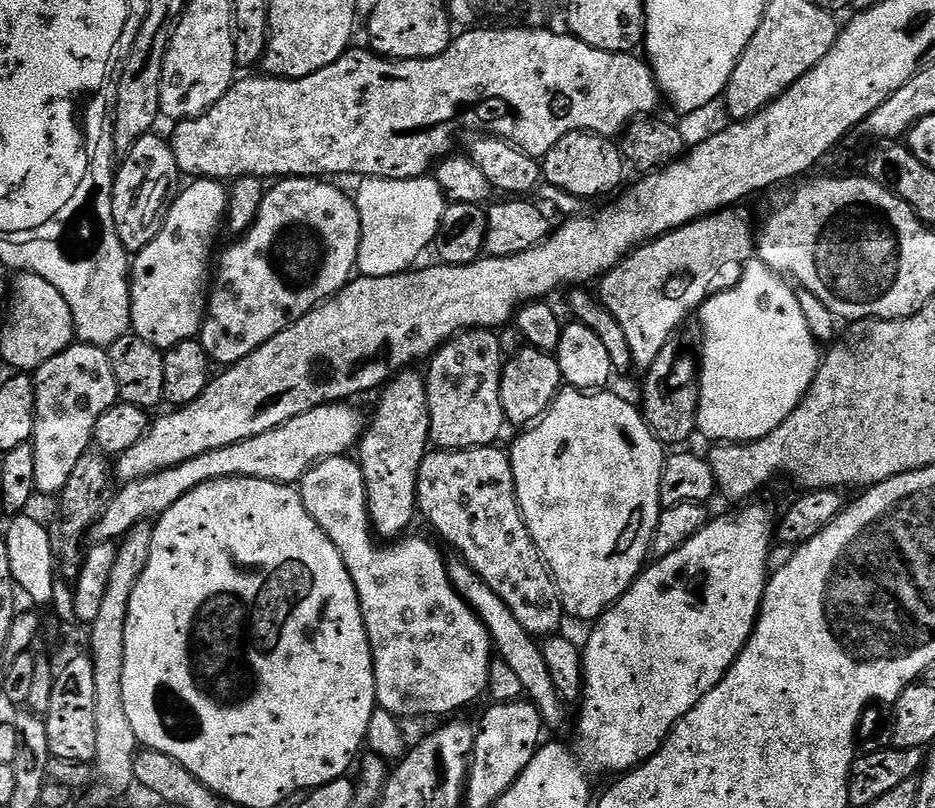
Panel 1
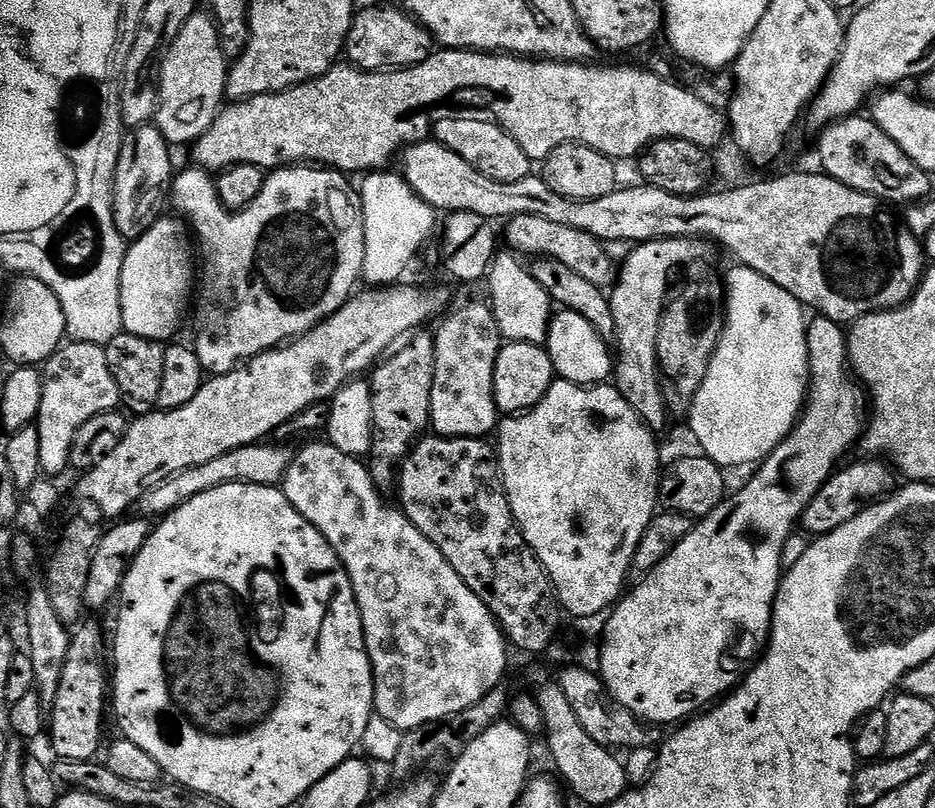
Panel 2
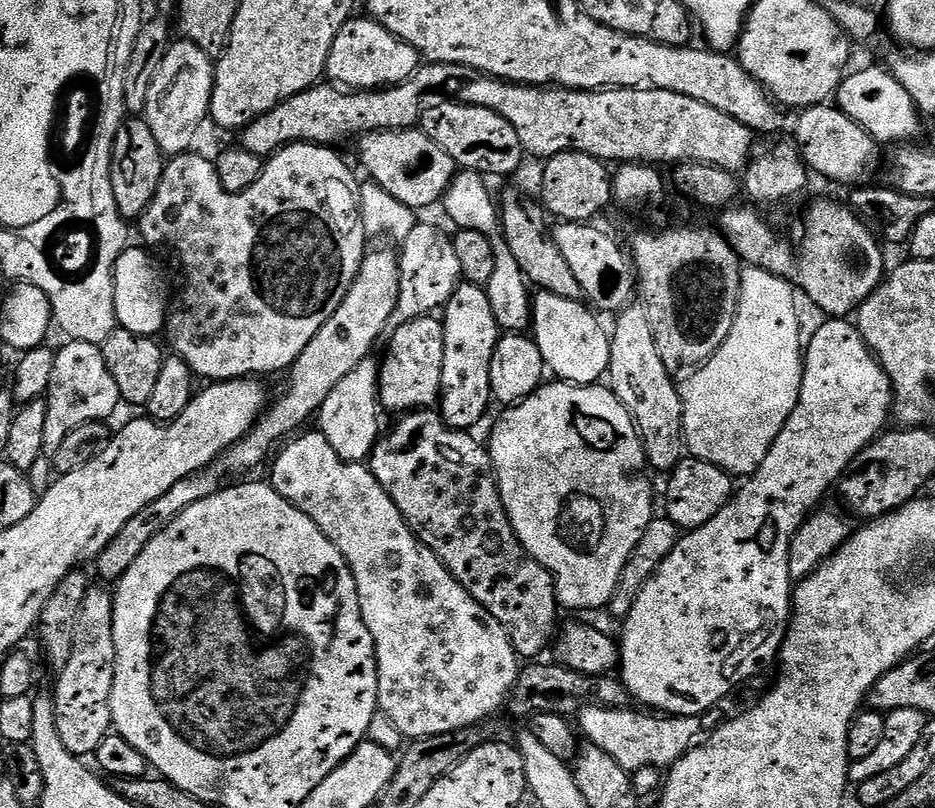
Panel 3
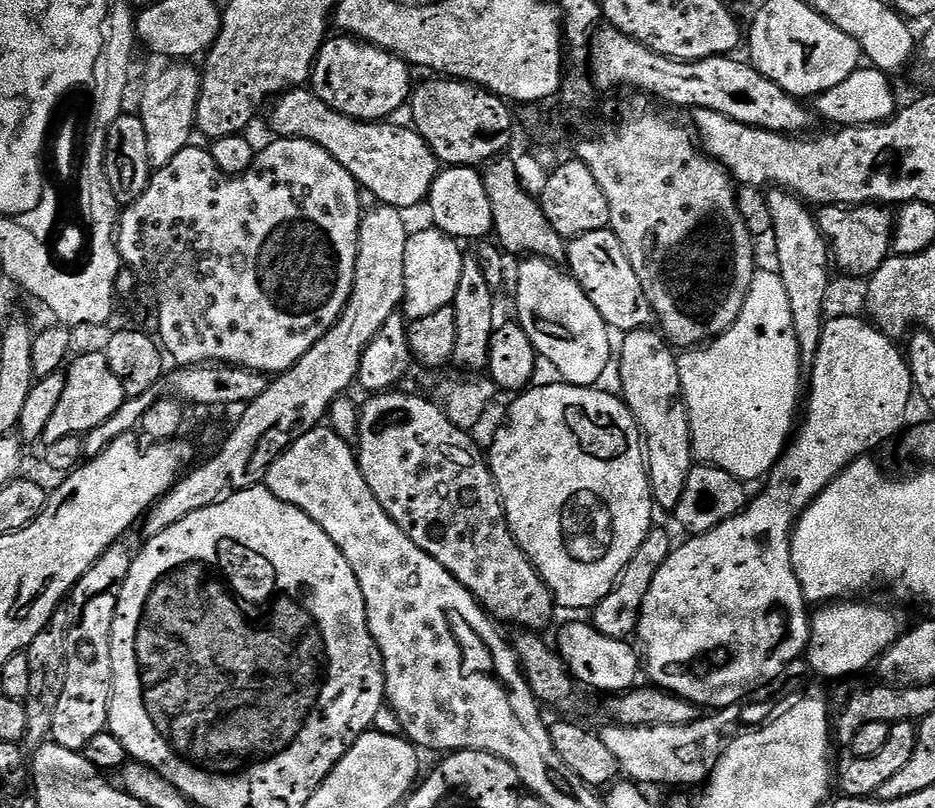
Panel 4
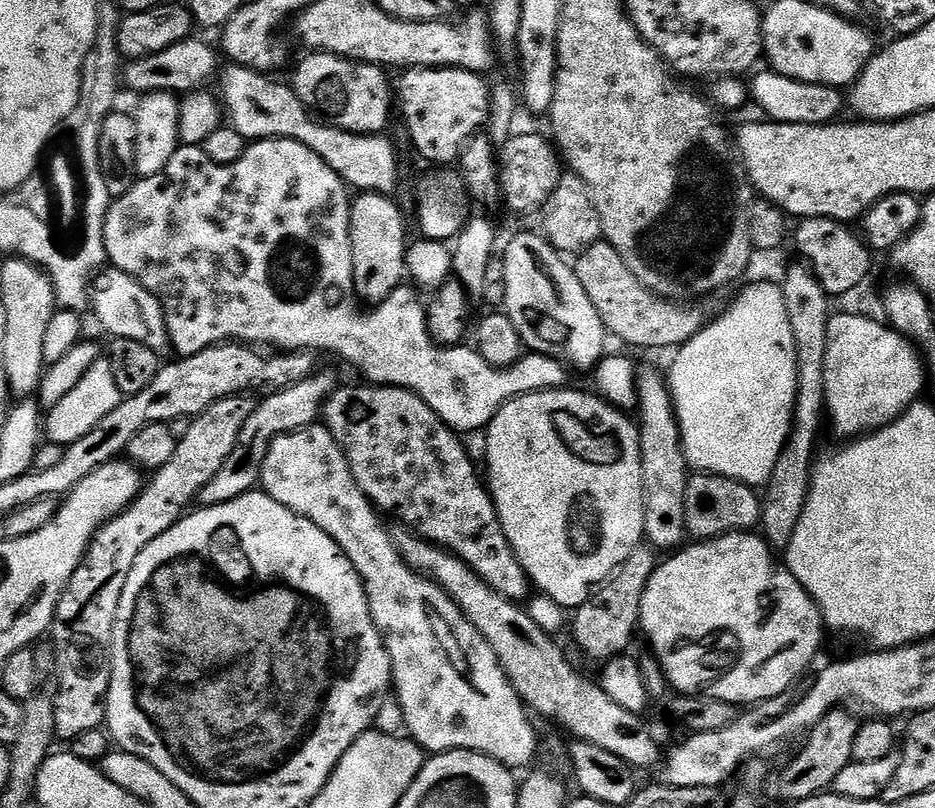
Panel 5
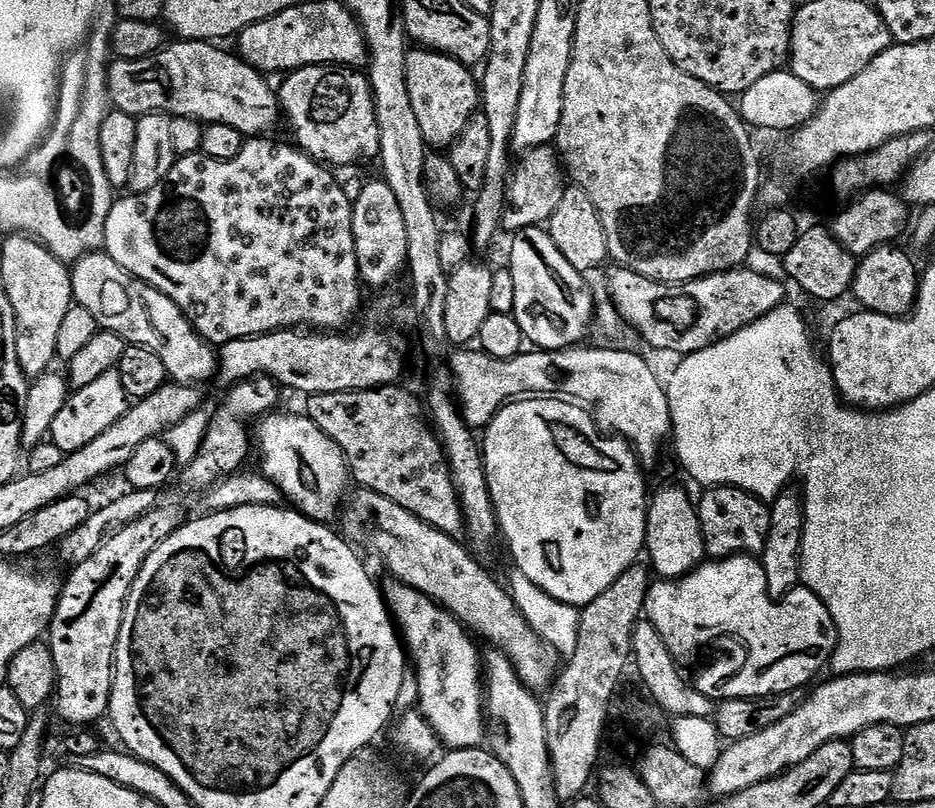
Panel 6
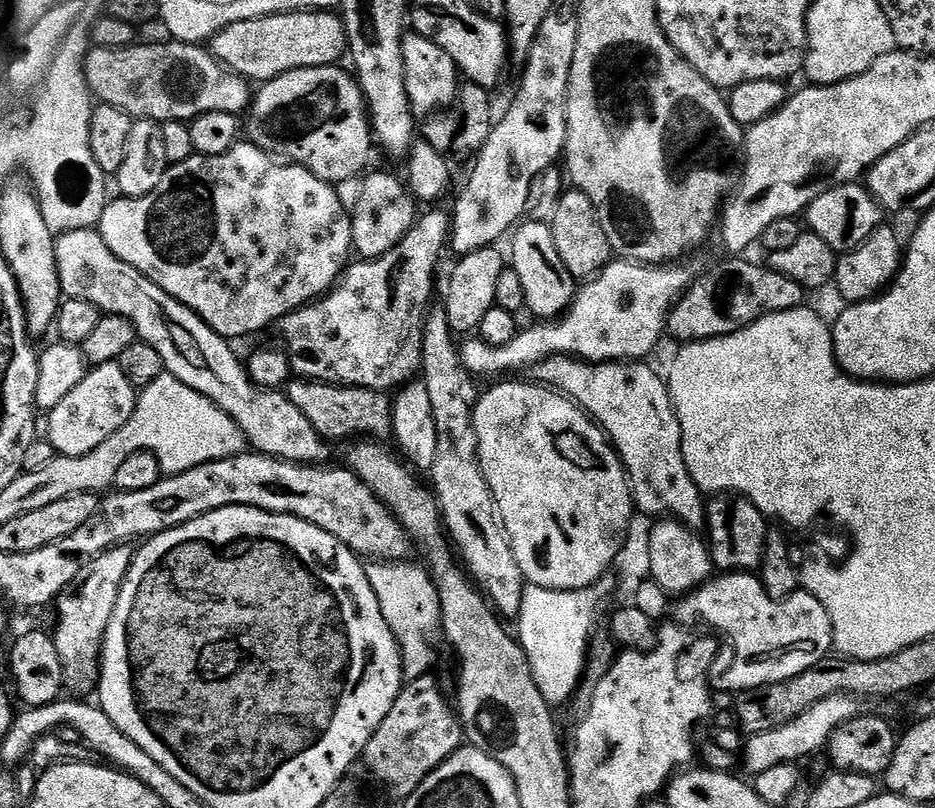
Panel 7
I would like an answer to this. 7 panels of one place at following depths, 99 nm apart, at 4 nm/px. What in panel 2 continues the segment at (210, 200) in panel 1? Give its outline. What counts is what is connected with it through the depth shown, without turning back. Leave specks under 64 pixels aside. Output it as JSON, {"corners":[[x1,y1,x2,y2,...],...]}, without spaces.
{"corners":[[162,216,156,220,146,234,127,247,119,282,123,329,131,336,157,342,169,341,175,334,196,278,189,227,179,217,169,217]]}

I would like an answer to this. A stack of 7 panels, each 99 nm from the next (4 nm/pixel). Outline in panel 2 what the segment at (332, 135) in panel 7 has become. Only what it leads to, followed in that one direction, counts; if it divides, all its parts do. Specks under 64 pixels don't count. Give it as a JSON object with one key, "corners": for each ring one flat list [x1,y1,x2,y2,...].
{"corners":[[403,7,400,8,368,8,359,13,352,21,352,29,348,31,346,56,355,67,363,72,382,72,394,68,412,68,416,64,426,62,434,51,434,41,430,33,421,28]]}

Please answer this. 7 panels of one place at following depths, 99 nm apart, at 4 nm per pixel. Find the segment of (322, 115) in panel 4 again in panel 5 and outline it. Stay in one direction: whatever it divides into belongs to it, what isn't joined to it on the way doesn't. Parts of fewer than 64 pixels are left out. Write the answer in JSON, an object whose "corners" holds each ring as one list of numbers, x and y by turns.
{"corners":[[228,66,225,70,224,77,220,80,219,95,222,97,227,119,231,127,238,130,238,134,242,134,250,142,257,140,302,142,302,146,314,150,314,154,318,154,318,158,322,158,322,162,326,162,326,166,330,166,330,170,334,170,334,174,342,177,344,183,353,189,360,188,356,190,361,193,378,192,381,196,392,196,395,193,395,188,400,184,400,156,396,153,395,146,387,140,387,135,360,136,356,132,342,130,334,123,325,122,313,109,305,106,302,98,298,98,295,87,291,83,279,84,272,79,276,78,262,72,255,72,253,68]]}

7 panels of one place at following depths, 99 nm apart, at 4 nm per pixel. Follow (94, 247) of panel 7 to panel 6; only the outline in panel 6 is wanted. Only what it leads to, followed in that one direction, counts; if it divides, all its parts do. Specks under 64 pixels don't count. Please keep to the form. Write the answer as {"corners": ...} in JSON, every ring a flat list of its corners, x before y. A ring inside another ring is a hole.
{"corners":[[93,250,84,253,79,260,71,265,72,273,72,299,82,305,90,314,94,314,94,322,106,332,113,332,124,339,125,345,145,348,158,358,162,358,162,366,166,366,169,377,178,384,199,385,203,376,213,375,218,364,218,356,213,345,203,340,196,327,184,317,182,310,166,294,162,294,154,286,150,286,145,280,140,280,134,274,130,274,114,258,108,256,107,251],[268,414,259,421,260,429,255,429,254,436,260,439,260,460,264,475,276,483,280,488,281,497,289,505,295,506,311,520,332,522,337,519,342,507,342,501,350,488,350,473,348,459,344,457,344,451,321,430,318,425,306,414,300,416,276,416]]}

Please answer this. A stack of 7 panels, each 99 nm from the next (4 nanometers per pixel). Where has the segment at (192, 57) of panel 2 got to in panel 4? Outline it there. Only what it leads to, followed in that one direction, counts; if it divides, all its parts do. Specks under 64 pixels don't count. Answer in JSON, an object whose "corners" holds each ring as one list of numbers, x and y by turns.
{"corners":[[176,62,156,76,144,88,140,96,138,115,142,126,146,126,146,146,150,150,153,169,166,166,174,154,193,143,196,127,196,107,200,97,200,72,192,69,188,62]]}

